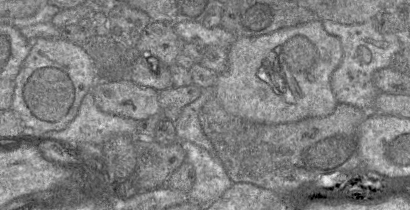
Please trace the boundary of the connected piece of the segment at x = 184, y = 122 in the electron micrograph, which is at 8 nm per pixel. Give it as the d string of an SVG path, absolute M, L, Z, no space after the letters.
M215 85L202 89L198 99L186 105L174 123L178 141L193 142L207 150L212 156L217 156L212 142L204 133L199 121L199 114L203 105L213 95L215 95Z

